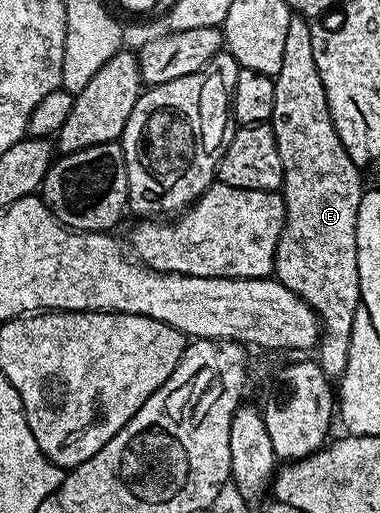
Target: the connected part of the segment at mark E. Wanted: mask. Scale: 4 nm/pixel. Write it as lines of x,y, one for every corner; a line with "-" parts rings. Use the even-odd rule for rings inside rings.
301,16
291,17
288,24
288,33
284,39
284,60
280,60
280,72
273,75
274,87
276,88
276,100
272,103
272,116
268,125
274,130
276,136
276,148
280,152
280,164
282,165
282,189
280,191
284,204
286,205
286,223
282,229
282,235
276,248
274,257
273,277
284,284
296,296
300,296
308,303
312,309
318,313
320,319
320,341
316,347
316,361
318,367
324,372
324,376
331,380
338,380
345,372
348,357
349,337
352,334
352,320
356,308
361,303
360,296
360,276
358,275
358,265
356,264
356,212
360,212
360,200
364,193
360,168
350,159
336,128
332,124
332,116
328,108
328,100
324,92
324,84
320,80
320,72
316,68
316,56
312,56
312,32
311,23

